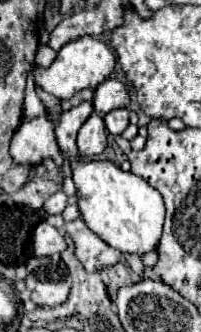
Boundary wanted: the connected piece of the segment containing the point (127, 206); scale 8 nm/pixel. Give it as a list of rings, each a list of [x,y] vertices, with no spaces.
[[[85,102],[63,112],[57,124],[57,144],[61,152],[71,160],[72,179],[77,186],[81,218],[101,240],[105,240],[111,248],[119,250],[121,254],[145,256],[147,252],[157,250],[161,238],[161,226],[165,218],[163,198],[145,180],[131,172],[123,172],[111,161],[79,161],[79,152],[75,146],[77,132],[91,114],[93,104]]]

